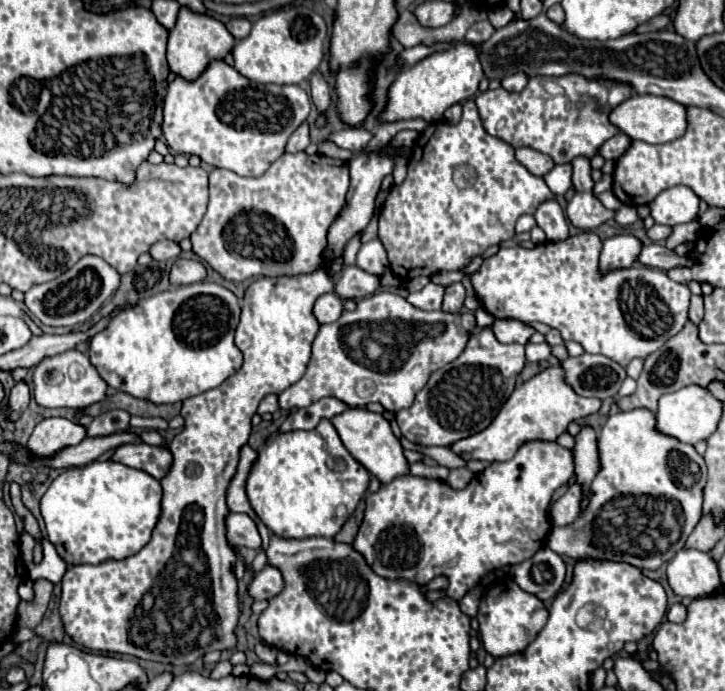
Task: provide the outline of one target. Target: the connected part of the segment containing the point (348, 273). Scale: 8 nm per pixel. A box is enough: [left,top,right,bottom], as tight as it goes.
[335,265,381,299]

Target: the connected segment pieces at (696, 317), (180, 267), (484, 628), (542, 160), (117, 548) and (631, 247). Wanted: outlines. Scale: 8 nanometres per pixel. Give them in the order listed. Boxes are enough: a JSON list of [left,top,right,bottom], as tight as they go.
[[689,295,703,325],[171,259,207,287],[477,577,549,657],[515,147,555,177],[41,461,163,565],[599,235,641,275]]

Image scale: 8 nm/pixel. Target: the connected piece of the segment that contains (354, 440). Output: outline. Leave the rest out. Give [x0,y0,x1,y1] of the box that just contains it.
[331,409,409,485]

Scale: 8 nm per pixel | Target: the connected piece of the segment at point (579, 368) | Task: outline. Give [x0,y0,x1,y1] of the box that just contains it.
[561,353,627,401]

